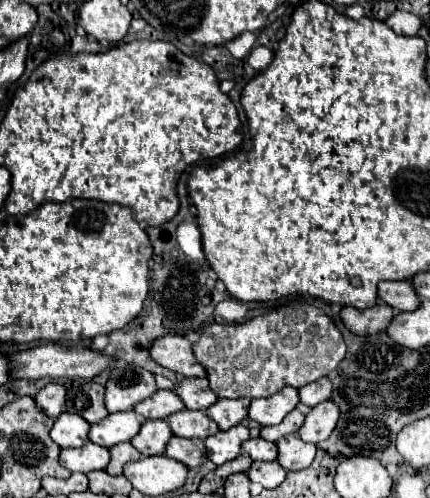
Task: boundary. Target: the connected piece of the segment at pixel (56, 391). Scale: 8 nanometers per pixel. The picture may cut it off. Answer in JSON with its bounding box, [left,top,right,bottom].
[34,383,66,419]

